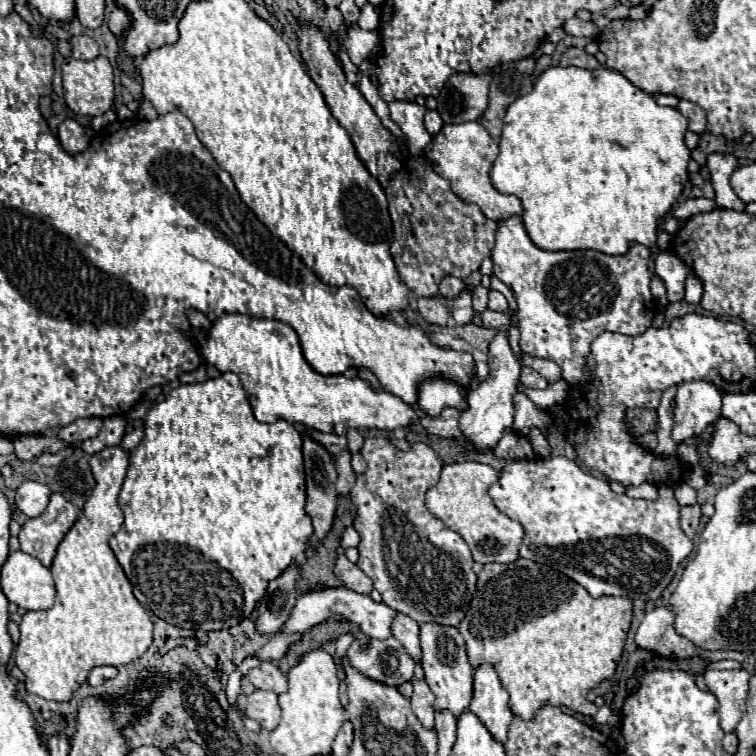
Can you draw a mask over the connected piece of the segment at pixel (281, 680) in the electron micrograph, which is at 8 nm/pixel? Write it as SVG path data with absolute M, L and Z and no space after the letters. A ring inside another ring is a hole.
M262 662L258 668L248 670L246 676L260 690L272 690L276 694L284 694L288 690L286 676L278 670L276 662Z

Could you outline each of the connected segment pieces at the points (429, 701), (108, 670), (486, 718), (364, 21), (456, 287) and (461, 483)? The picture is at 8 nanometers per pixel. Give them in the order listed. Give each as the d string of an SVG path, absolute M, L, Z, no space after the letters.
M412 680L414 694L410 698L412 712L424 728L434 728L434 694L424 680Z
M98 666L98 668L94 668L94 670L90 672L88 684L90 684L90 686L100 686L102 682L114 678L116 674L118 674L118 670L116 670L114 666Z
M482 664L474 672L474 696L470 710L482 720L486 730L502 744L506 744L508 726L514 718L508 706L508 692L502 688L498 674L490 664Z
M366 4L362 8L360 18L358 18L358 26L364 30L376 30L378 28L378 12L374 10L372 4Z
M446 276L440 282L440 294L444 298L456 298L462 290L466 290L466 282L462 278L454 278L454 276Z
M468 460L462 464L446 464L438 484L426 492L426 508L466 540L474 562L480 564L514 562L524 536L524 528L502 514L488 496L488 486L496 480L498 472L492 466Z

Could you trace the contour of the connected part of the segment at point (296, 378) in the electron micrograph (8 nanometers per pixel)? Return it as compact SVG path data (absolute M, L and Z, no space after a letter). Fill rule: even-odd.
M224 314L220 316L212 328L208 330L208 340L200 330L192 330L194 338L200 342L200 354L204 362L214 364L220 372L234 372L240 376L240 382L250 398L254 416L258 422L276 422L276 420L286 420L290 424L304 424L308 428L316 428L318 432L336 432L338 436L346 434L346 430L356 428L368 428L368 430L406 430L412 424L416 424L420 418L426 414L430 418L436 418L444 408L456 408L456 410L466 410L466 394L470 386L462 386L454 380L436 376L436 378L426 378L418 384L418 400L416 404L406 404L394 394L386 390L374 390L366 380L362 378L346 378L344 374L334 374L334 376L322 376L318 374L302 356L300 340L298 334L294 332L292 326L278 322L278 320L264 320L264 318L252 318L252 316L242 316L242 314Z

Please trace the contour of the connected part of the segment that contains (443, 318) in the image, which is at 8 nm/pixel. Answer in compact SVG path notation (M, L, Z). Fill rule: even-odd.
M418 298L418 314L436 326L446 326L450 322L450 314L438 298Z

